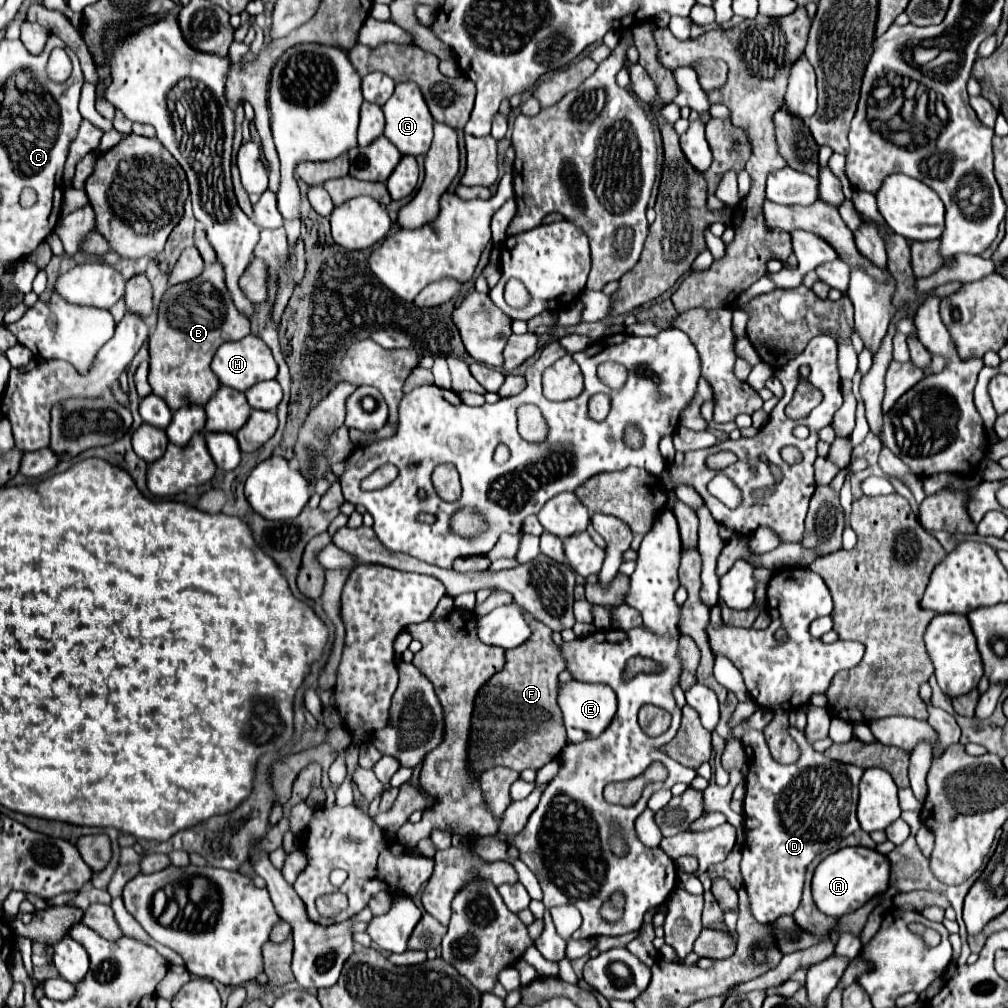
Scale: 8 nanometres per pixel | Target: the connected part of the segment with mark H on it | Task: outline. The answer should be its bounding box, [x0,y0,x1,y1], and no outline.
[211,335,277,391]

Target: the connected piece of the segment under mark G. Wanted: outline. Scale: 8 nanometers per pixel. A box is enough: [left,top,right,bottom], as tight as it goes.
[383,83,433,155]

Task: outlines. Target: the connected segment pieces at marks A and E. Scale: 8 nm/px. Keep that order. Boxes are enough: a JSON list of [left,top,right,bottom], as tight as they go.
[[813,847,891,917],[559,681,617,743]]

